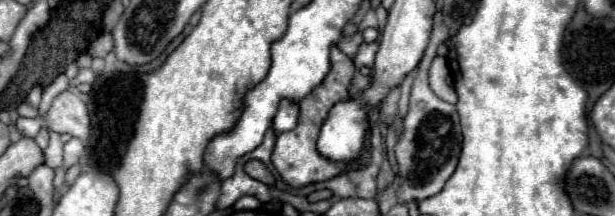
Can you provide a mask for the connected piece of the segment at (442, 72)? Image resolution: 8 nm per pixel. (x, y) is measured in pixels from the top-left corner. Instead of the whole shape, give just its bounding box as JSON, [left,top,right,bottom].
[429,57,457,103]

